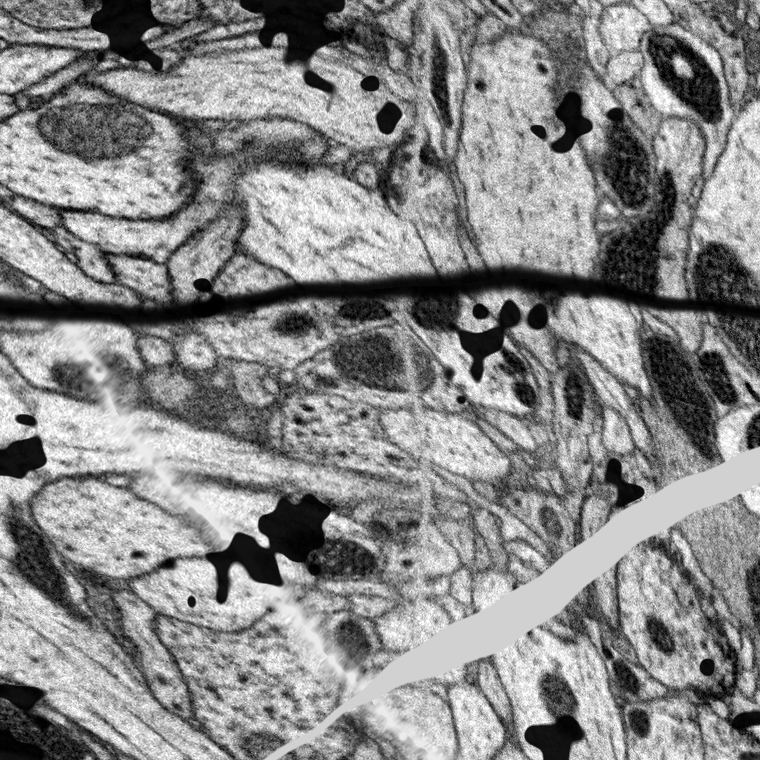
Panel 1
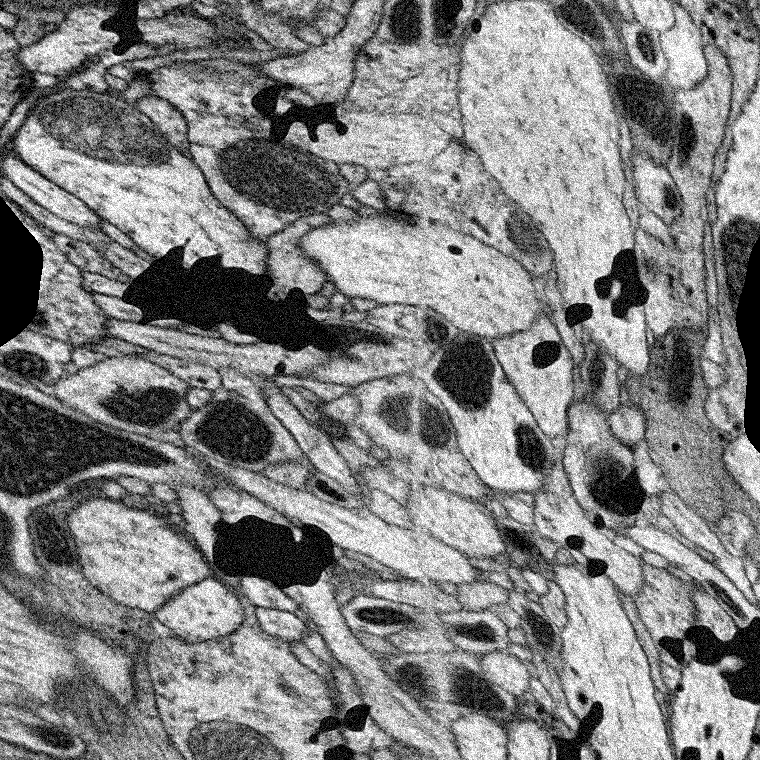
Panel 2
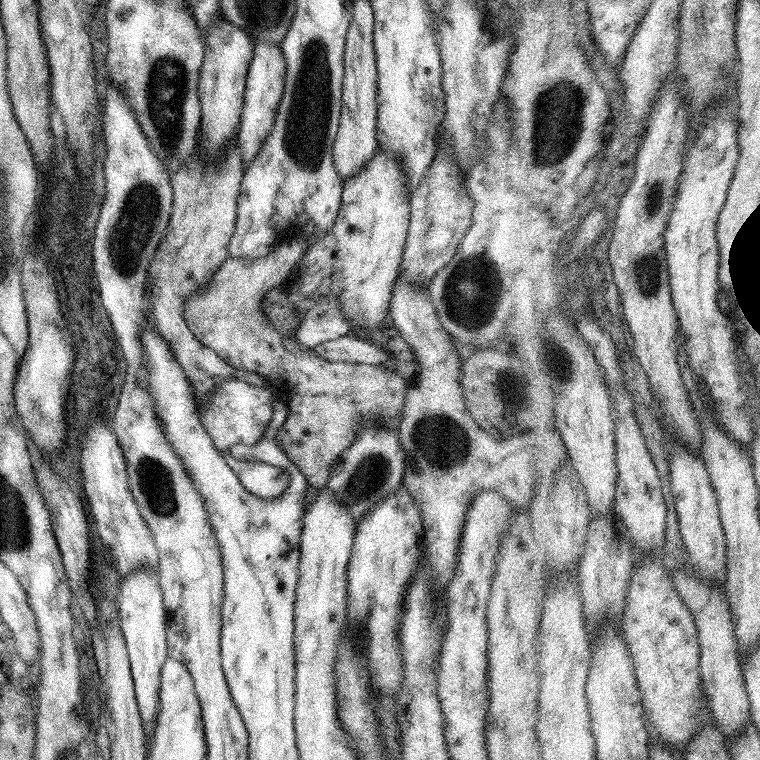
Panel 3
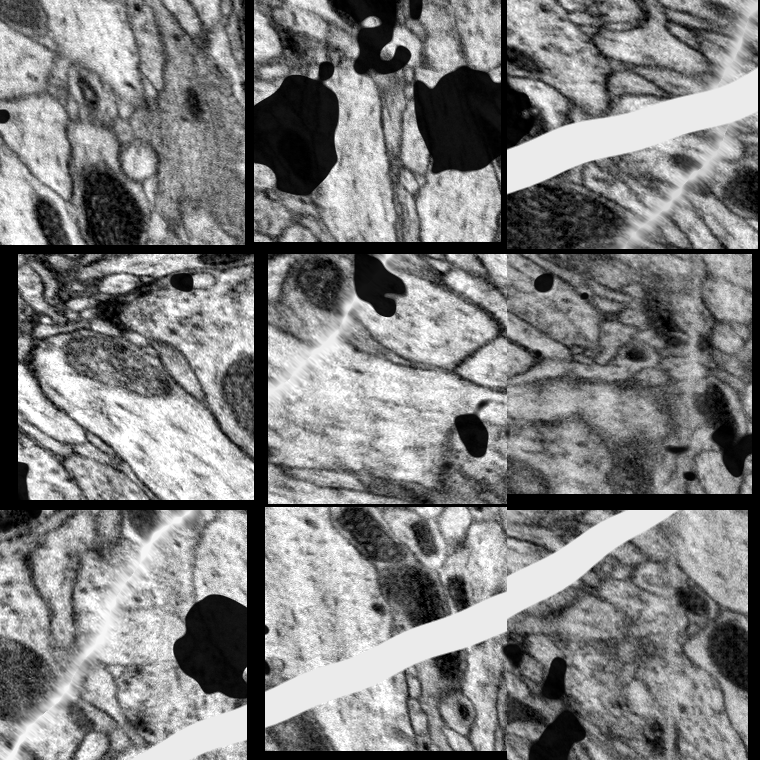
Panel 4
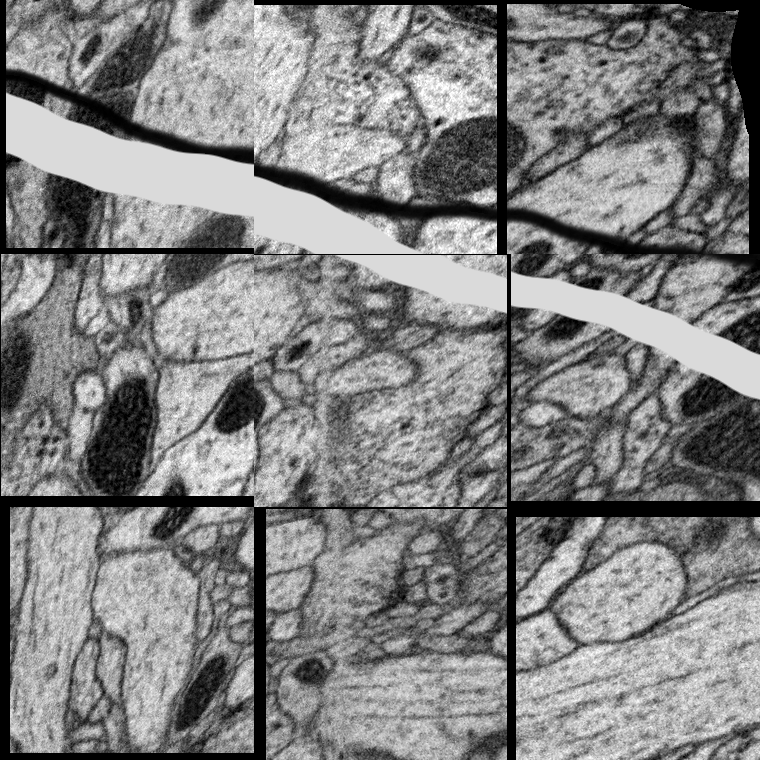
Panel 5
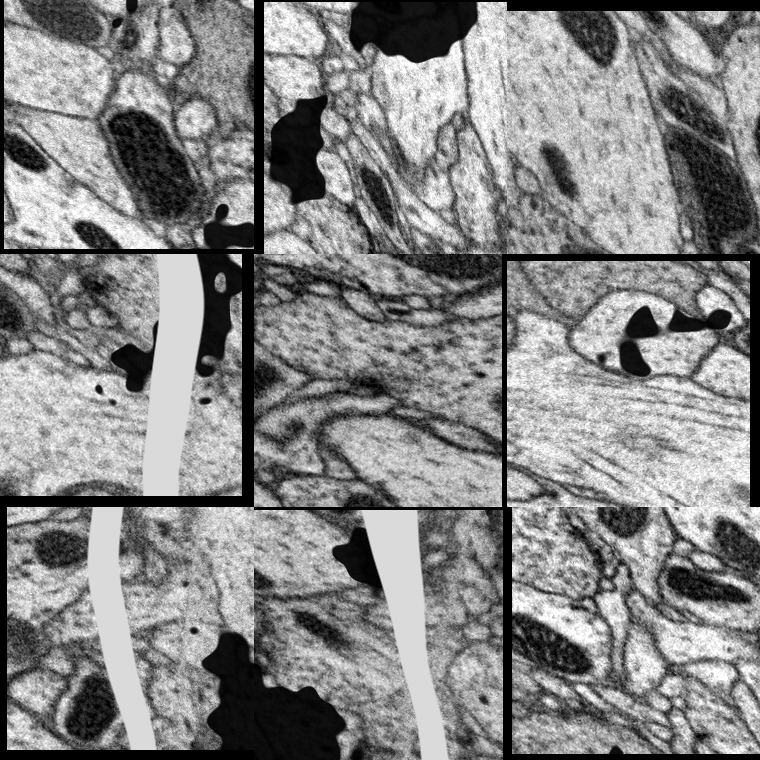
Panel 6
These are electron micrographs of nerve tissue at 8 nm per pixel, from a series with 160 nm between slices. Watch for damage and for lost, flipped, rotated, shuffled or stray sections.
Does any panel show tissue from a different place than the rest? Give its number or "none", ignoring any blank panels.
3

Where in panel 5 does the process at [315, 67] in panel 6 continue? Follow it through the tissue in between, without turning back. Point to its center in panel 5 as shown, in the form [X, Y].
[280, 593]

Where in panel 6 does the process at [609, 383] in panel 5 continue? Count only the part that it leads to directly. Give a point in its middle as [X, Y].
[682, 642]

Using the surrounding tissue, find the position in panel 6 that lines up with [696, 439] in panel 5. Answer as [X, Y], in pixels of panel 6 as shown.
[553, 687]

